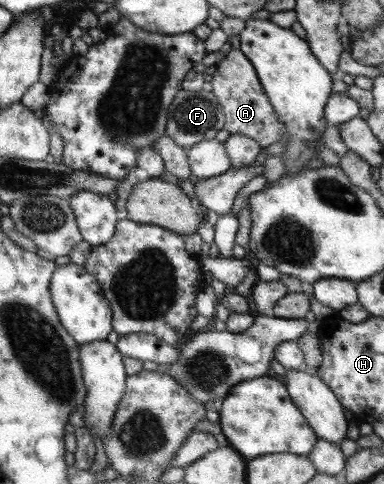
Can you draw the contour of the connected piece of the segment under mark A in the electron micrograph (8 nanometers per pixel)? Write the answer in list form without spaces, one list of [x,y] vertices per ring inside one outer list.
[[[231,48],[224,58],[211,72],[212,94],[222,108],[224,116],[224,130],[229,134],[244,134],[258,142],[259,146],[266,147],[274,142],[286,139],[284,124],[278,120],[268,98],[264,94],[254,67],[240,49]]]

